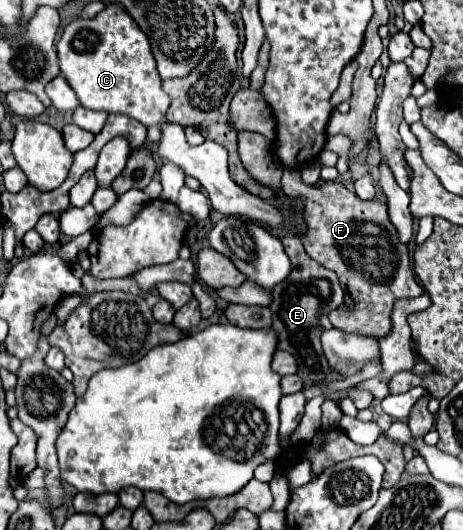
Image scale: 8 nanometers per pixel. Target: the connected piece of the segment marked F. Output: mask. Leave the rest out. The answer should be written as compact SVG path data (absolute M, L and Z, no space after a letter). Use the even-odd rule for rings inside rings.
M283 169L281 185L288 198L300 197L305 201L304 218L308 232L302 238L302 244L308 256L342 278L340 282L348 296L346 308L336 308L330 312L332 326L376 334L376 338L388 336L392 330L392 304L398 298L422 296L424 288L420 288L414 278L408 246L398 240L396 228L388 218L386 202L354 198L354 194L340 182L308 186L296 169ZM378 218L384 218L384 224L378 224Z

